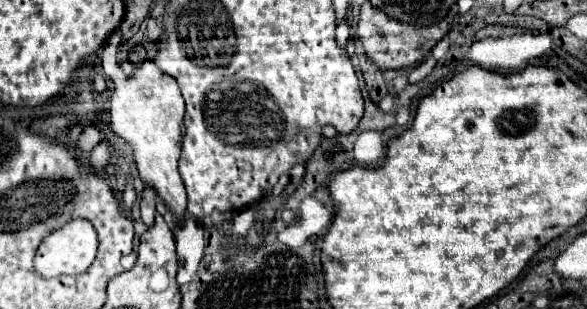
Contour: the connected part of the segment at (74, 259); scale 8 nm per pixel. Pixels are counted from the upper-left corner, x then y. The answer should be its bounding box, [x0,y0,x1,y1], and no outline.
[35,219,97,279]

